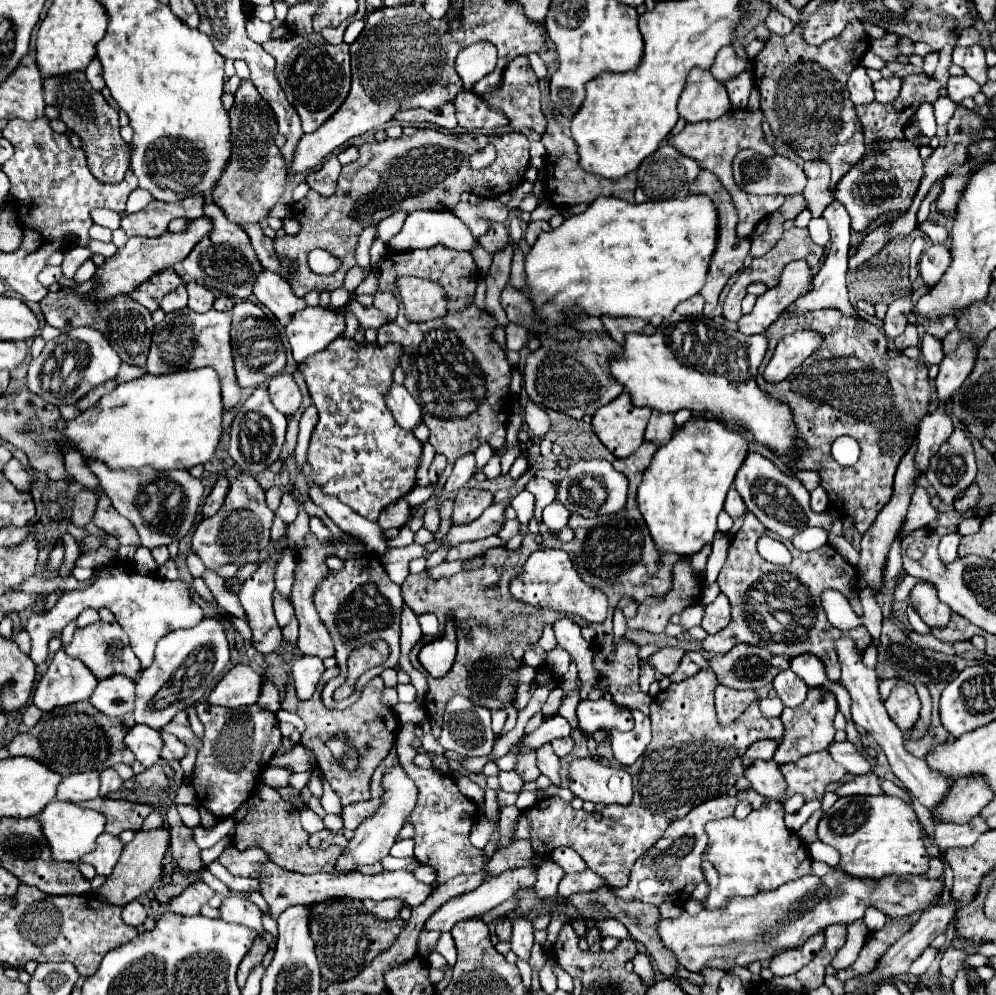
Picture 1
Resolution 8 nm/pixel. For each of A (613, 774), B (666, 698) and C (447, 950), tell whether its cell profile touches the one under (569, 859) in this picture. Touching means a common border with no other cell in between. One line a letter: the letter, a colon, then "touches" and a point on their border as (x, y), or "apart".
A: apart
B: touches (572, 849)
C: apart

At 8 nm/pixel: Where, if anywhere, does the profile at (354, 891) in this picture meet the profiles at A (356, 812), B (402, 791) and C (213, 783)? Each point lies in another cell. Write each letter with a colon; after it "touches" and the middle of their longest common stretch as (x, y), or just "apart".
A: apart
B: touches (345, 873)
C: apart

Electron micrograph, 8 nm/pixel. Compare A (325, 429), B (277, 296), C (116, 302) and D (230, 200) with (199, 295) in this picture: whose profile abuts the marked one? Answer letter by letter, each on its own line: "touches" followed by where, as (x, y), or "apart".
A: apart
B: apart
C: apart
D: apart

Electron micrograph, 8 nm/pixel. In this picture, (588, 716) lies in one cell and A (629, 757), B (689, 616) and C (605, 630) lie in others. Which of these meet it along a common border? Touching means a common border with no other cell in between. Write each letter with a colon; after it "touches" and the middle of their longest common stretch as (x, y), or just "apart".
A: touches (625, 730)
B: apart
C: touches (623, 704)

